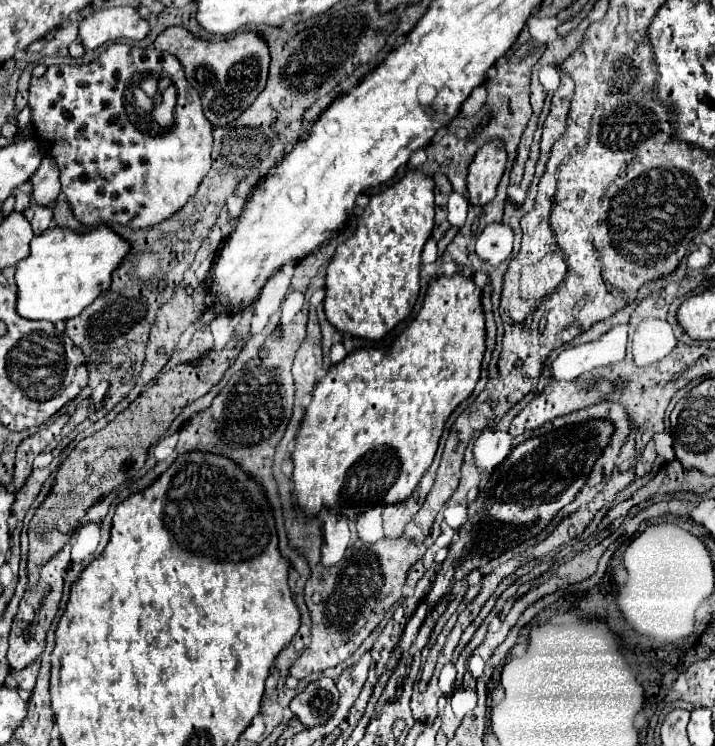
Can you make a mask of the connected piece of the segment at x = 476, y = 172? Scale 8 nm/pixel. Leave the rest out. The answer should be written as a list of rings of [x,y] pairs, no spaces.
[[[495,139],[483,145],[469,165],[467,195],[471,205],[485,205],[495,197],[495,189],[505,171],[507,151],[503,141]]]

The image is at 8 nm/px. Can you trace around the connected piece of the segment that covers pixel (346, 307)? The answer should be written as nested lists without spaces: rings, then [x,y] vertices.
[[[409,171],[401,181],[371,197],[363,215],[359,217],[357,231],[345,243],[341,243],[327,267],[325,277],[325,301],[323,309],[327,321],[341,333],[381,341],[391,329],[395,329],[403,319],[413,311],[413,305],[419,295],[419,269],[421,269],[421,251],[433,231],[433,179],[421,171]]]

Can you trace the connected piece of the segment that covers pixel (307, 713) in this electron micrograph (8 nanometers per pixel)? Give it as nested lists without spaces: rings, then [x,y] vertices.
[[[323,677],[309,683],[305,691],[291,701],[291,711],[305,727],[315,727],[333,717],[337,701],[339,701],[339,691],[335,687],[335,681]]]

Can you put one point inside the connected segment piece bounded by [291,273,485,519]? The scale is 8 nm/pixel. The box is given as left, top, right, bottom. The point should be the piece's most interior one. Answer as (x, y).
(373, 426)

